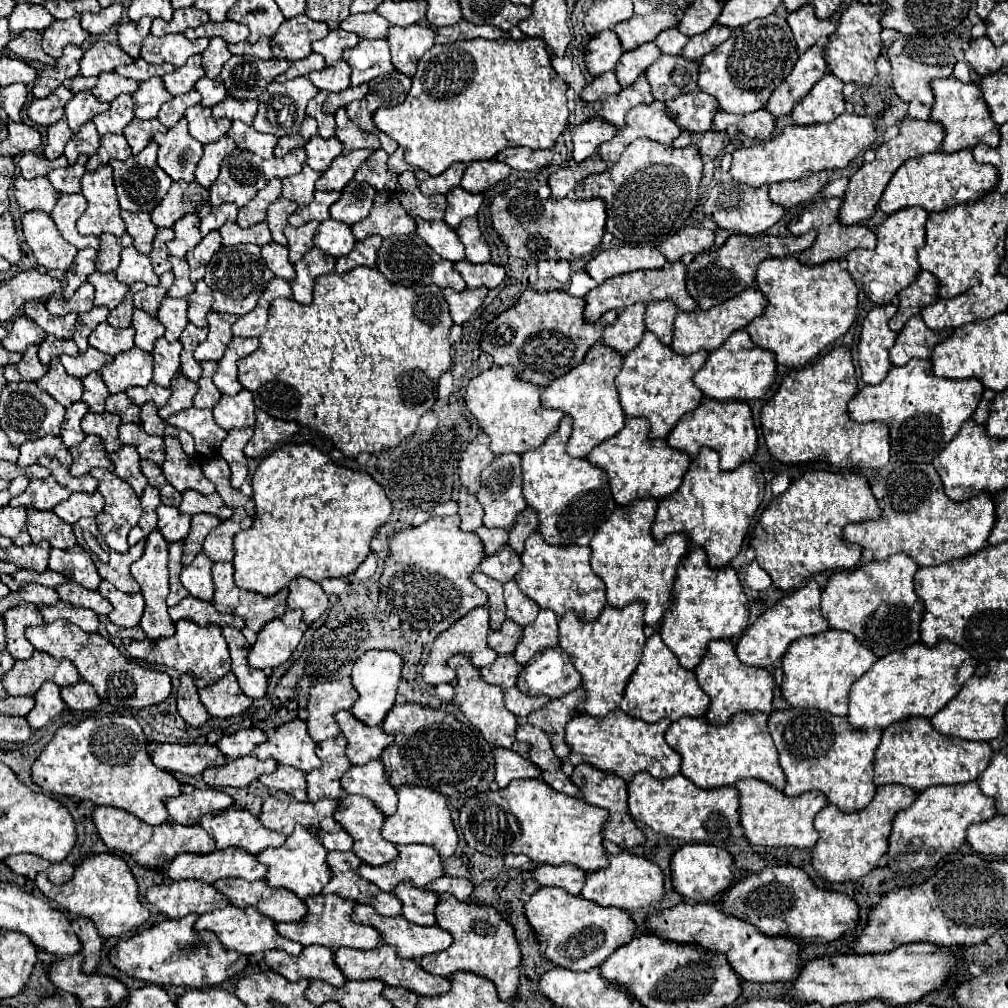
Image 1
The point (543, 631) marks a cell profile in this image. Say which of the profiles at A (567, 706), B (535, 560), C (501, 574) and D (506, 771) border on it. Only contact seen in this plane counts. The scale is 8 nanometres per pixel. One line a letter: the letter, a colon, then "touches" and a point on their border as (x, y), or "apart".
A: apart
B: touches (551, 610)
C: apart
D: apart

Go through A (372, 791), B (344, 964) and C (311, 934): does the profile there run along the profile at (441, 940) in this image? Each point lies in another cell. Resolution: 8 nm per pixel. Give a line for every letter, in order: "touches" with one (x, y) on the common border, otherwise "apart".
A: apart
B: touches (398, 951)
C: touches (366, 924)

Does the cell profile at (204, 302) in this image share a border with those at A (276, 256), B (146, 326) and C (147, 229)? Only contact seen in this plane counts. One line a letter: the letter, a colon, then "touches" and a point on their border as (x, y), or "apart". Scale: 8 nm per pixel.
A: apart
B: apart
C: apart

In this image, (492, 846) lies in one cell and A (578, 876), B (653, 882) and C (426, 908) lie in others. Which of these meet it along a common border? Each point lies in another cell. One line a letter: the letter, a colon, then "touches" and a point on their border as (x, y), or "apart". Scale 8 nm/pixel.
A: touches (565, 863)
B: touches (600, 868)
C: apart

